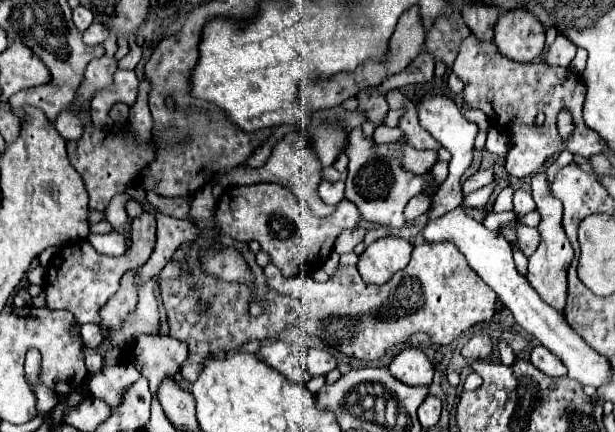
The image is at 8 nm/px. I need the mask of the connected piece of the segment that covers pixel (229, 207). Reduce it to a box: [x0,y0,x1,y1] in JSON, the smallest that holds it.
[198,183,360,277]

